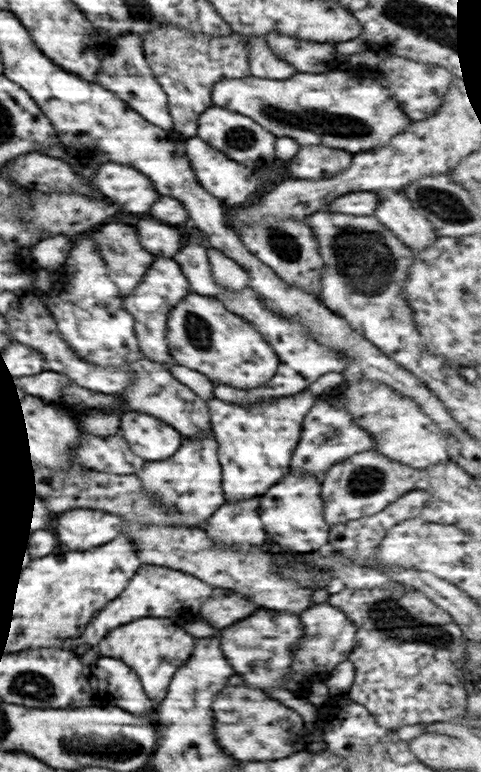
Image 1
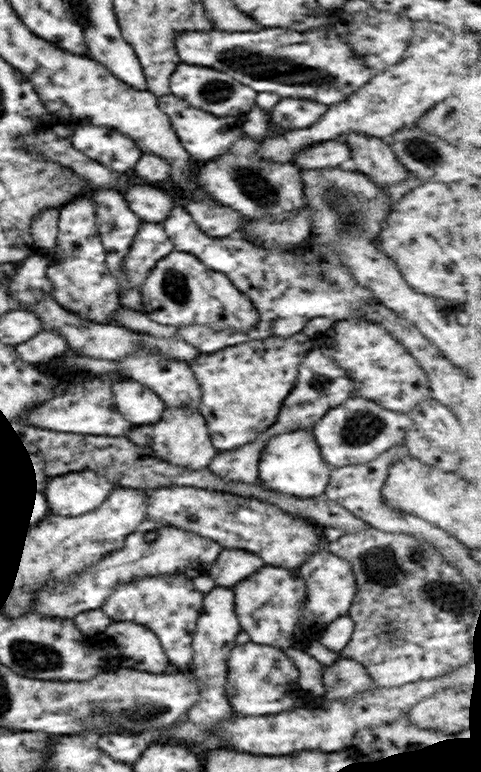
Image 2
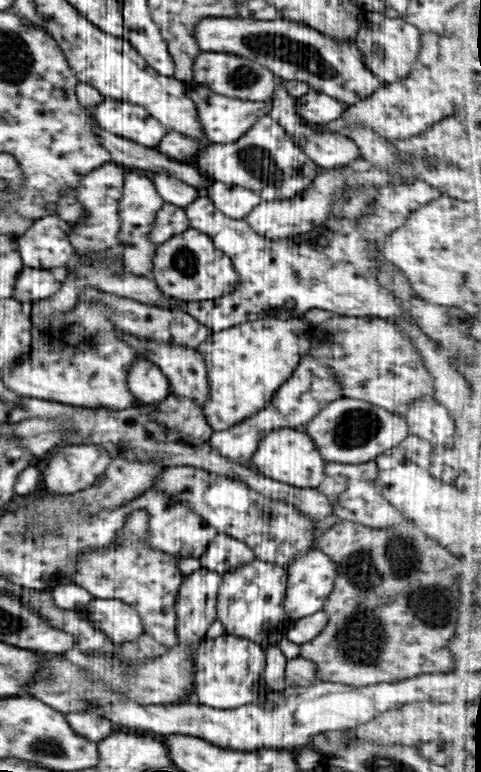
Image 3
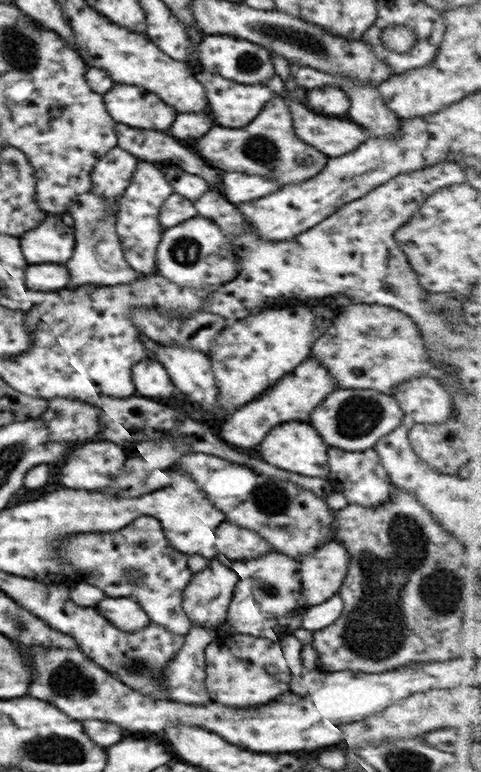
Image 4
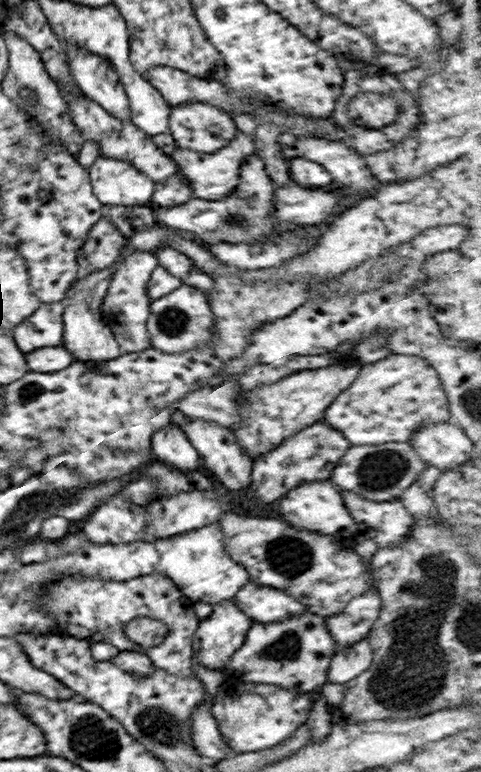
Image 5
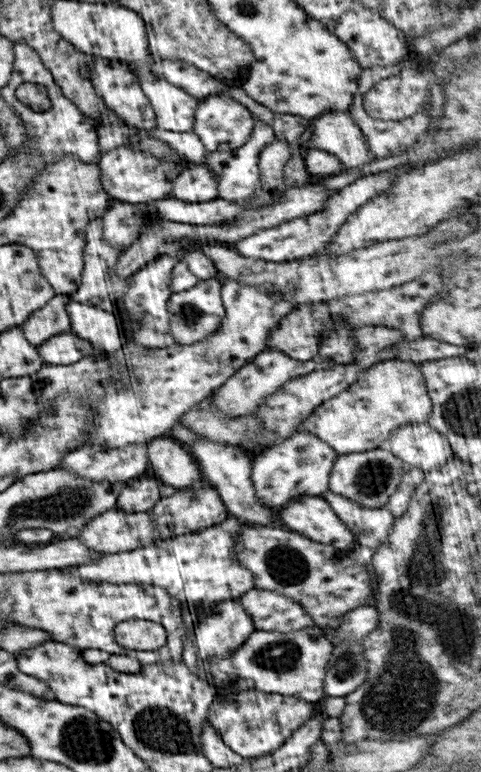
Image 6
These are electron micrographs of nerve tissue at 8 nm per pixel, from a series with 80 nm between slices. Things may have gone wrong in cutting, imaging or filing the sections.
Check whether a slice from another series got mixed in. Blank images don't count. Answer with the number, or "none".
none

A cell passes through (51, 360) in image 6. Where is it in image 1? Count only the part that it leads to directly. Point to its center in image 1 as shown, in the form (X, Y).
(16, 361)

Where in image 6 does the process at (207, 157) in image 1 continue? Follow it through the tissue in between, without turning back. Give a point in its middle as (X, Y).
(238, 174)

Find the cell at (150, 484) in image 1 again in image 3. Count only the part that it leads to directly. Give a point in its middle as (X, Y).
(179, 415)

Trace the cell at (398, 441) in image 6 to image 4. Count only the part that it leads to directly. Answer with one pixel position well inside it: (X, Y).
(427, 403)

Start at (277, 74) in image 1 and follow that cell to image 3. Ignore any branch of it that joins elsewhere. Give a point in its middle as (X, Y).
(251, 6)

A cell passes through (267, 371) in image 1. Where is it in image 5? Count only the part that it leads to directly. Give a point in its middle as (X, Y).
(178, 322)

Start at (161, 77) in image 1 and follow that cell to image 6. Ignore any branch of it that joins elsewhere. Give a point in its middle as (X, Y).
(180, 25)

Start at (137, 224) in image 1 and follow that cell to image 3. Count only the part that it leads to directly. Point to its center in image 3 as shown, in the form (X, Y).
(174, 192)

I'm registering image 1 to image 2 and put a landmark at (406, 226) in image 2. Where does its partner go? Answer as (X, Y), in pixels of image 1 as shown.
(421, 279)

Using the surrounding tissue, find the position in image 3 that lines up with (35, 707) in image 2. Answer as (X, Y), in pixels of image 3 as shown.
(3, 671)

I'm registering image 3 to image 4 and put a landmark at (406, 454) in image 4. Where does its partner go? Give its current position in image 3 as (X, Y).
(405, 466)

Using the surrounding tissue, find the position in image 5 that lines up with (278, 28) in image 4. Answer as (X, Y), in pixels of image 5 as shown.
(244, 98)

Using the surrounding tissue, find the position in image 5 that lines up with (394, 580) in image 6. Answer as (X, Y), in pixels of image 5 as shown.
(407, 568)

